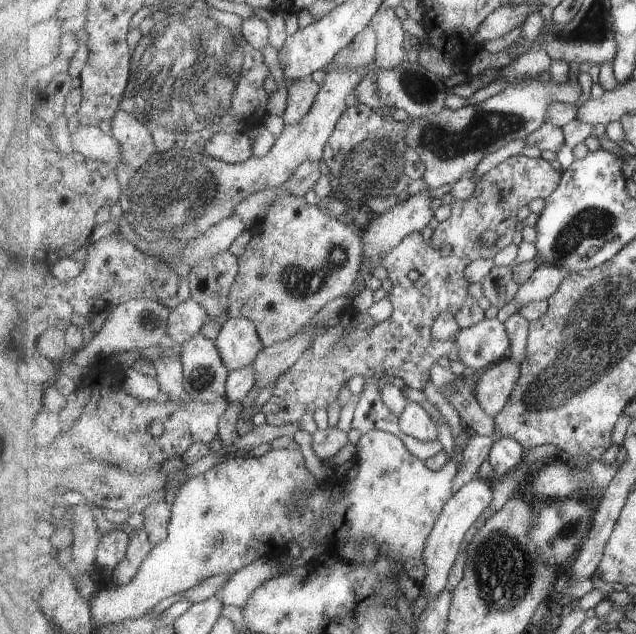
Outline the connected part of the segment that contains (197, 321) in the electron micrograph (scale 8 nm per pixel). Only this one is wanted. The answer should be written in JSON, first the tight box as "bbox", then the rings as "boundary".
{"bbox":[168,297,210,346],"boundary":[[[192,297],[174,308],[168,325],[169,337],[174,344],[182,346],[201,333],[201,329],[210,320],[208,310]]]}

